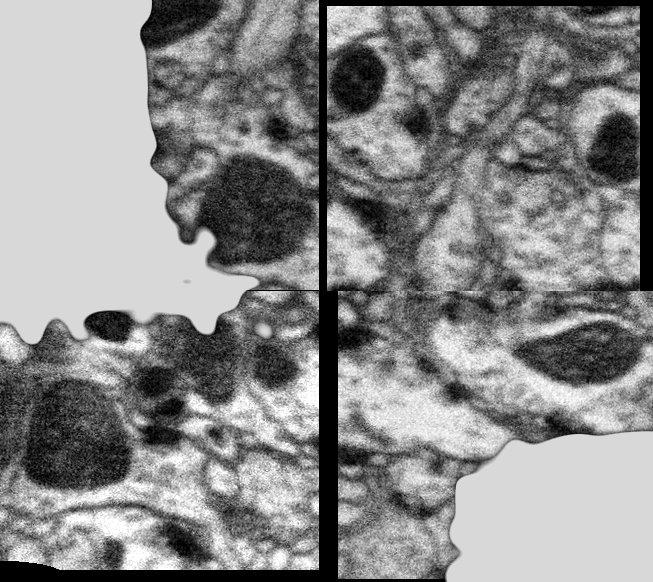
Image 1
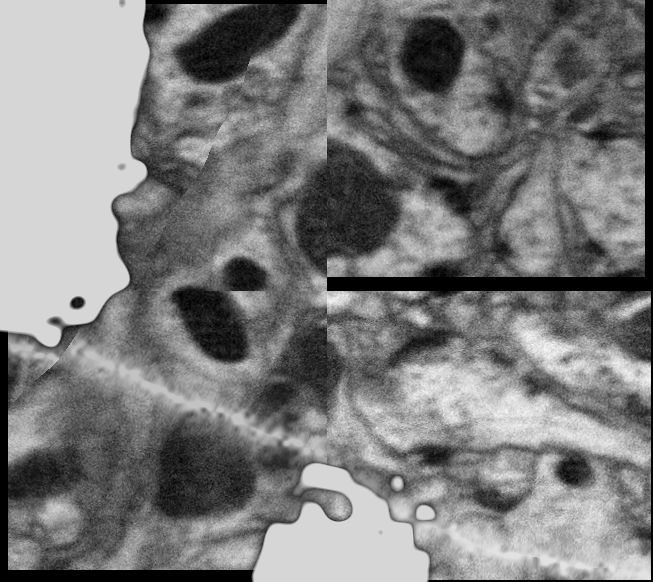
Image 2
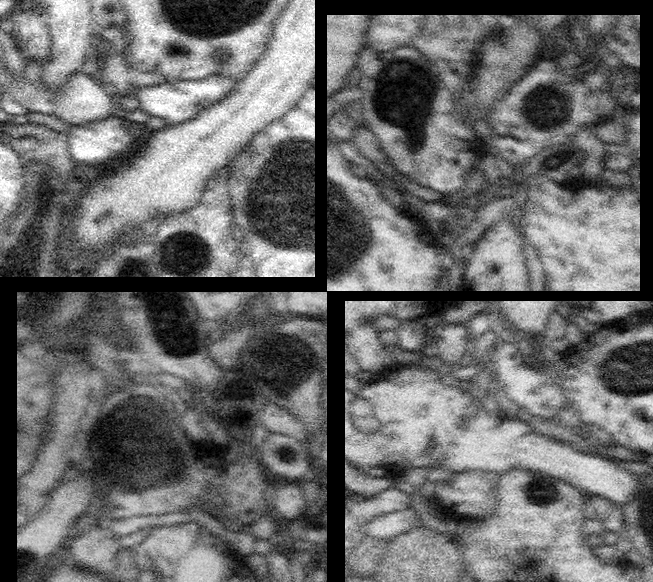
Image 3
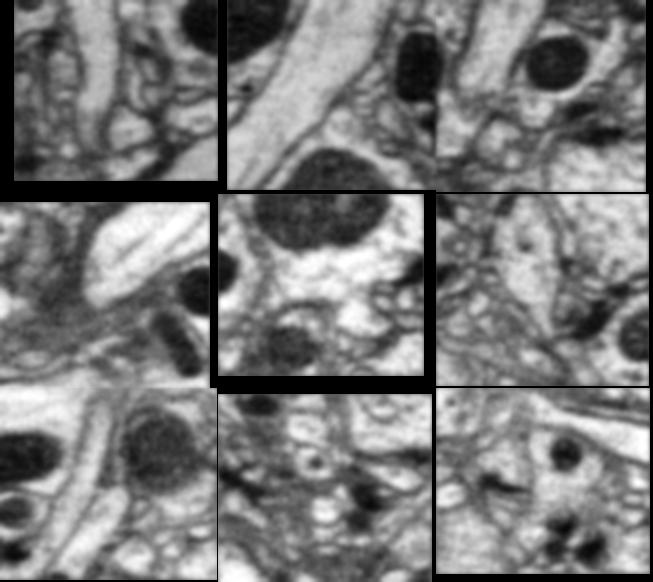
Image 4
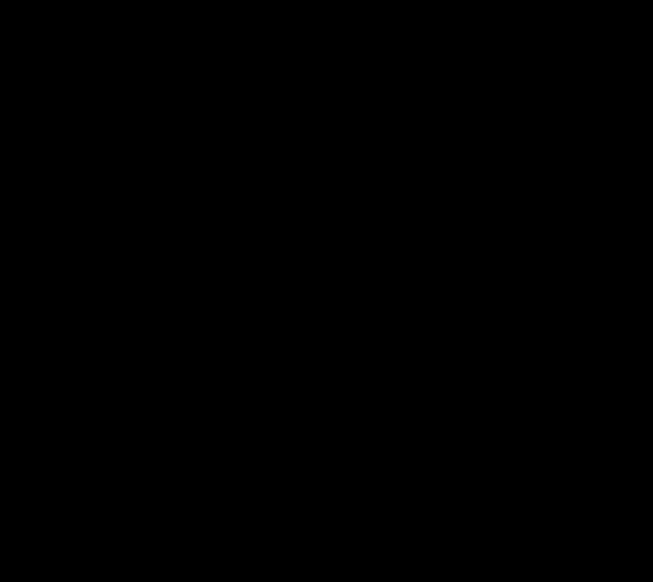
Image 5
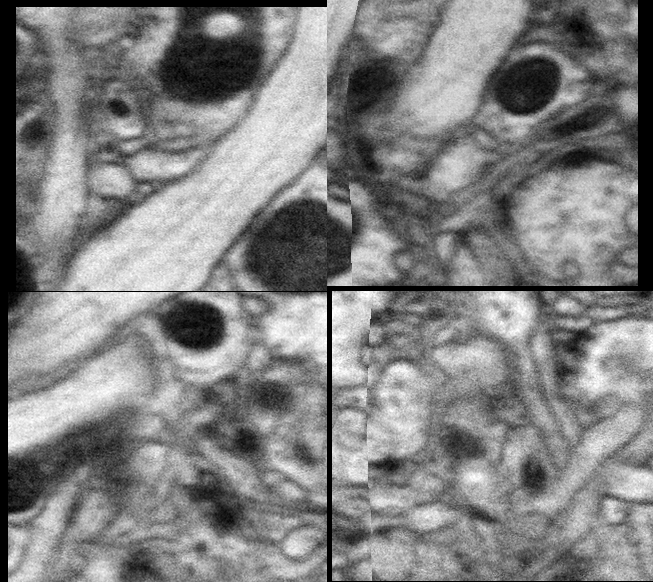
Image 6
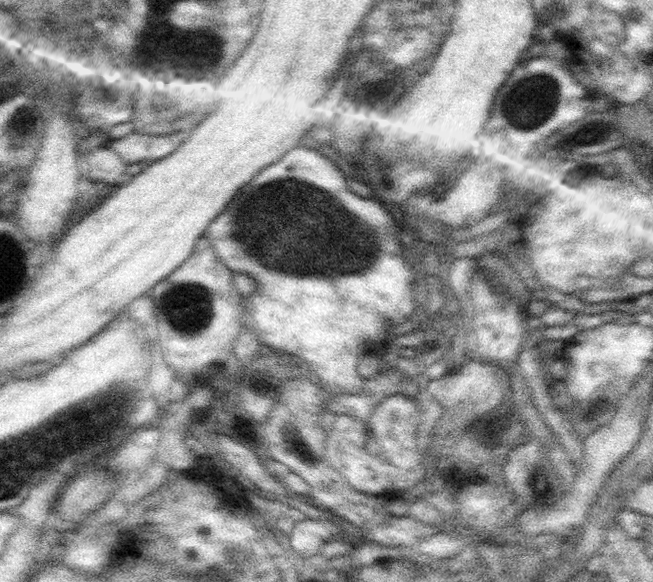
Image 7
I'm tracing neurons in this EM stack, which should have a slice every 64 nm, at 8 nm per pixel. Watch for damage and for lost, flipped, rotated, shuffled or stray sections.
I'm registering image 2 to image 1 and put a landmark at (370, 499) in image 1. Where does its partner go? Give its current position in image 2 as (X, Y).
(451, 501)

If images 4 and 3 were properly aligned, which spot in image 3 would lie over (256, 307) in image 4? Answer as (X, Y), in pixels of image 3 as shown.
(260, 311)

